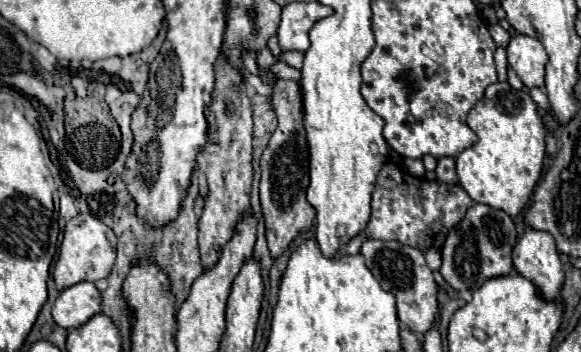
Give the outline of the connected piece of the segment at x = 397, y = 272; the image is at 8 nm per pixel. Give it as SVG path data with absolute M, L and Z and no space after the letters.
M366 240L360 252L366 260L366 266L380 282L380 286L396 296L398 320L416 334L428 332L434 326L438 314L438 302L436 302L438 286L434 282L432 270L426 266L424 254L418 252L418 248L400 244L396 240Z

